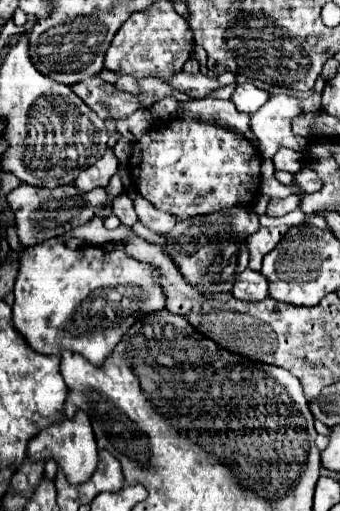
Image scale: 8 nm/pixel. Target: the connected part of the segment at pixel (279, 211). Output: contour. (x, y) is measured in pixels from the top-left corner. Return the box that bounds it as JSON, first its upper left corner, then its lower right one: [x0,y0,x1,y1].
[267,195,301,217]

